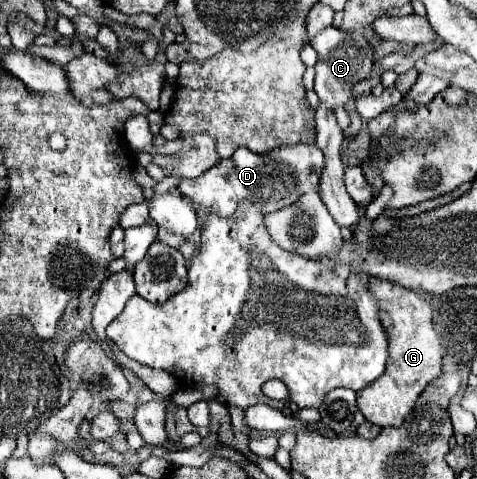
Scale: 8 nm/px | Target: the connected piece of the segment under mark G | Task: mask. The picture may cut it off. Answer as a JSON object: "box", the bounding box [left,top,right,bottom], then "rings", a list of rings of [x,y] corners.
{"box":[358,277,442,427],"rings":[[[376,277],[368,281],[368,291],[378,301],[380,323],[388,335],[390,349],[384,377],[378,377],[372,385],[368,385],[368,389],[360,389],[358,407],[362,415],[374,425],[400,427],[404,417],[412,411],[418,395],[442,371],[440,339],[432,327],[432,309],[418,293]]]}

